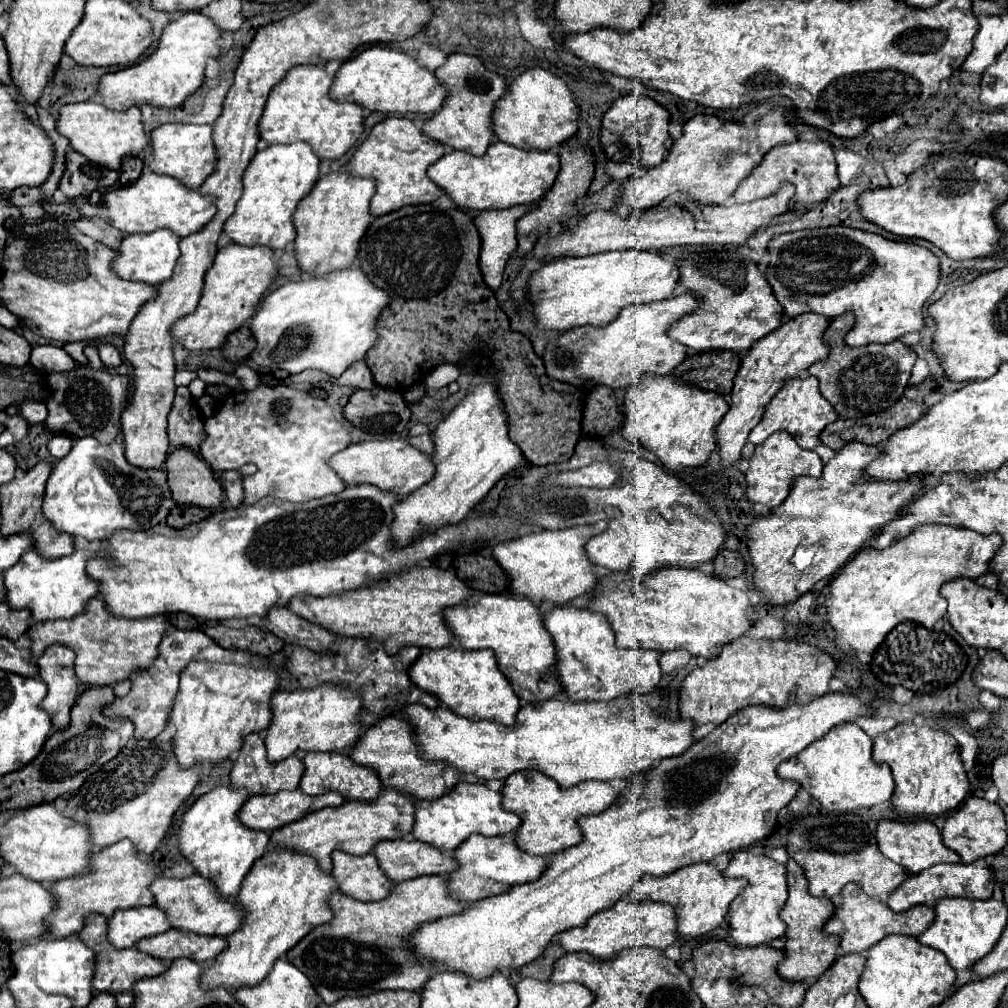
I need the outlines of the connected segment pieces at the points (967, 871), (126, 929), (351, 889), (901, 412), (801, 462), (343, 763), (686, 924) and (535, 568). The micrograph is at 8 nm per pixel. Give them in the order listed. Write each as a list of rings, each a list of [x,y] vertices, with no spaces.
[[[985,858],[975,860],[971,864],[965,862],[957,862],[957,864],[937,864],[931,866],[919,874],[913,874],[907,882],[903,882],[889,898],[887,898],[887,906],[895,912],[905,912],[913,906],[919,904],[927,904],[927,906],[935,906],[937,900],[949,898],[949,896],[959,896],[959,898],[991,898],[993,896],[993,886],[995,886],[995,876],[993,876],[993,868],[985,862]]]
[[[141,906],[115,912],[109,918],[107,938],[117,948],[131,948],[145,936],[155,936],[169,930],[167,914],[157,906]]]
[[[341,850],[333,852],[333,876],[339,890],[357,900],[385,900],[395,886],[373,854],[353,856]]]
[[[927,376],[923,382],[919,384],[911,384],[907,386],[905,394],[897,400],[897,404],[893,404],[891,408],[887,408],[885,412],[879,412],[879,414],[873,414],[873,416],[867,416],[867,418],[861,418],[861,420],[845,420],[845,418],[839,418],[835,420],[833,424],[825,426],[825,430],[821,432],[821,442],[833,450],[841,450],[843,444],[851,442],[851,440],[859,440],[859,442],[865,442],[865,444],[881,444],[885,442],[893,432],[917,422],[925,410],[929,410],[929,404],[925,404],[925,396],[931,394],[931,392],[939,392],[939,382],[937,378],[933,376]]]
[[[775,432],[773,436],[769,436],[763,444],[759,444],[755,448],[755,452],[749,460],[749,468],[745,472],[747,498],[751,502],[759,502],[769,508],[775,508],[789,496],[795,478],[799,478],[799,476],[817,478],[817,476],[821,476],[821,470],[823,470],[823,462],[817,456],[817,452],[803,450],[801,446],[797,446],[793,436],[789,436],[787,432]]]
[[[305,752],[303,758],[305,772],[301,776],[299,788],[311,796],[323,794],[325,790],[337,790],[341,792],[347,800],[373,800],[381,792],[381,782],[377,772],[369,766],[361,766],[353,762],[347,754],[339,752]]]
[[[711,862],[709,864],[689,864],[689,868],[681,868],[671,872],[669,876],[643,876],[633,890],[629,892],[631,900],[655,900],[655,902],[669,902],[677,910],[677,930],[683,938],[705,934],[717,928],[727,910],[731,900],[745,888],[745,880],[727,878],[719,872]]]
[[[601,520],[591,526],[585,524],[567,530],[533,532],[521,536],[519,540],[515,538],[505,544],[493,546],[493,556],[497,558],[501,568],[509,574],[513,592],[529,596],[535,604],[539,604],[541,600],[563,604],[573,600],[575,596],[591,592],[597,586],[597,574],[593,572],[595,566],[587,558],[585,544],[591,540],[591,536],[601,534],[605,526],[607,524]]]

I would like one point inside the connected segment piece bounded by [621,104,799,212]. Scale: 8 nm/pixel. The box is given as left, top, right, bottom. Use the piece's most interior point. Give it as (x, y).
(714, 156)

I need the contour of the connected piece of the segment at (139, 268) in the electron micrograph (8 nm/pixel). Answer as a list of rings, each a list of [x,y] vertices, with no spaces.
[[[159,228],[149,234],[125,236],[119,246],[119,256],[113,262],[113,270],[125,280],[137,280],[137,282],[147,282],[147,284],[159,286],[159,284],[167,282],[173,274],[173,266],[181,254],[179,242],[181,242],[181,238],[167,228]]]

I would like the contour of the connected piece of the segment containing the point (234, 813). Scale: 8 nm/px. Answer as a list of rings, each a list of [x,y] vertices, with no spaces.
[[[219,786],[201,798],[185,812],[179,828],[179,850],[195,866],[195,870],[213,880],[221,894],[237,896],[245,876],[249,874],[255,860],[259,860],[269,846],[269,832],[253,830],[241,824],[239,810],[249,798],[245,788]]]

